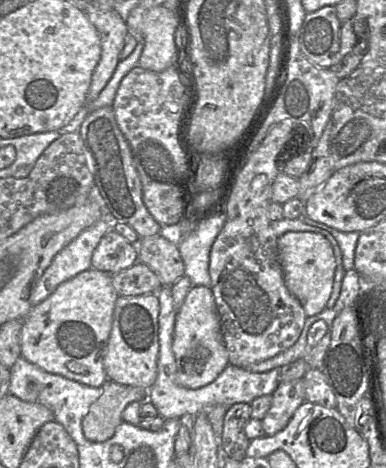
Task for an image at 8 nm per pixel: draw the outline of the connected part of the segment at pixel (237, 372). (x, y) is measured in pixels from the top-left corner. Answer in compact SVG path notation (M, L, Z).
M162 286L157 291L160 304L158 316L159 353L157 359L157 377L149 389L147 400L156 408L158 415L165 420L179 419L184 414L197 415L203 409L212 405L232 406L237 403L250 404L262 395L272 395L279 384L279 370L275 368L264 373L254 373L246 368L229 364L210 384L198 389L187 389L175 382L176 361L172 351L172 342L177 311L175 309L170 286Z

